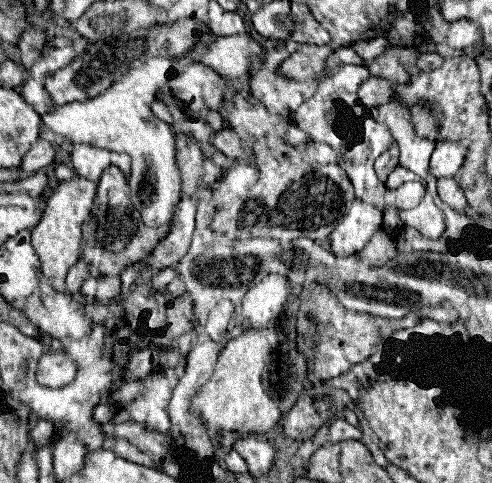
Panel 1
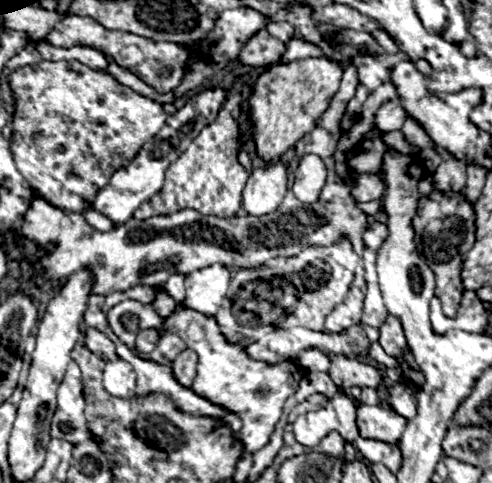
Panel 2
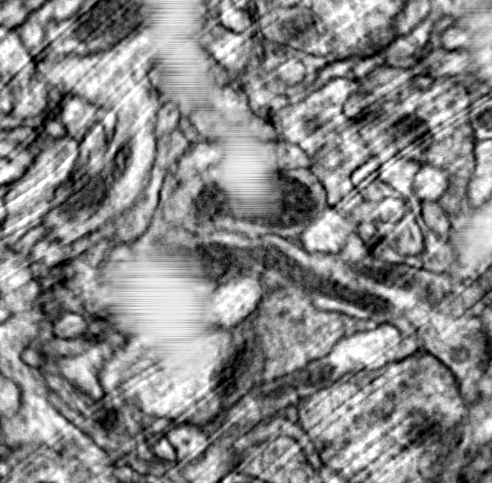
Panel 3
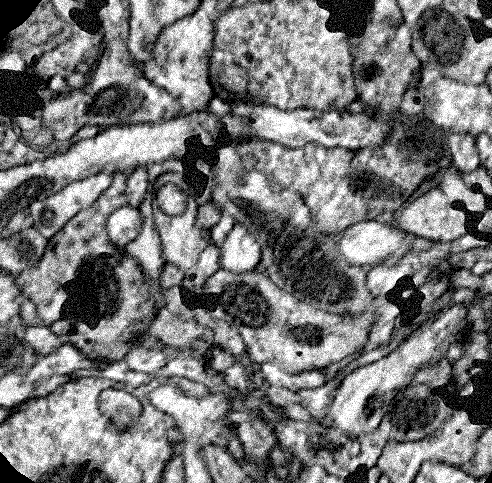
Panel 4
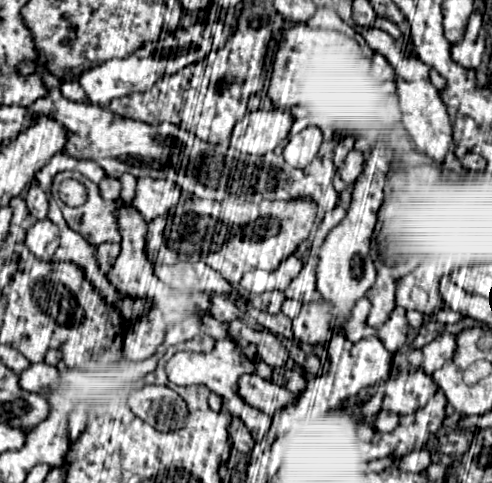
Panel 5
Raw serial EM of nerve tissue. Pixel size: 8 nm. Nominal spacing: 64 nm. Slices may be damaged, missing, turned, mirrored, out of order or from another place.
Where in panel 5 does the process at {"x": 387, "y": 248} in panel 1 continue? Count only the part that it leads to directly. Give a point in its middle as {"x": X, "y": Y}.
{"x": 127, "y": 191}

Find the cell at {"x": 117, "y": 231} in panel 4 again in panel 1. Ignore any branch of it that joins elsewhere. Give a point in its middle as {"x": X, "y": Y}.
{"x": 447, "y": 158}

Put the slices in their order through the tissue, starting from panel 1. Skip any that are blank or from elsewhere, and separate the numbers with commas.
1, 3, 2, 5, 4

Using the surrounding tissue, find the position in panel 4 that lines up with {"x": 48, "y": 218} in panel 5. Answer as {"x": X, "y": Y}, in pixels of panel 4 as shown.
{"x": 136, "y": 209}

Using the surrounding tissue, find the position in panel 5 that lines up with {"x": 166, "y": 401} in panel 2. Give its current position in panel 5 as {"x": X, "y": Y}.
{"x": 75, "y": 278}

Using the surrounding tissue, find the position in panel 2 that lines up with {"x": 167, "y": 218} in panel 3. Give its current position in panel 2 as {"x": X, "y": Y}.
{"x": 347, "y": 253}

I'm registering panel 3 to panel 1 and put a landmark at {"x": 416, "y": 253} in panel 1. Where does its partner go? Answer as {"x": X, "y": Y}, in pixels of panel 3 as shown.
{"x": 390, "y": 263}

